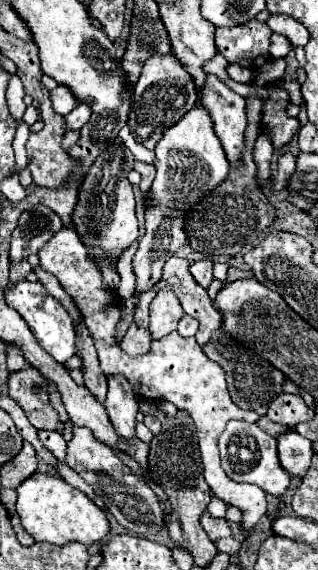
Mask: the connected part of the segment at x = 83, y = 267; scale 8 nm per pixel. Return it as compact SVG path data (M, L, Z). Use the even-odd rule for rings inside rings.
M62 228L56 232L56 236L38 252L40 266L54 274L62 288L74 298L78 304L82 316L86 316L86 328L94 340L100 368L106 376L122 374L134 388L134 392L144 400L166 400L172 402L176 408L186 410L194 424L198 434L198 446L202 452L202 464L204 464L204 478L212 492L222 498L226 504L236 506L242 510L242 530L248 534L248 530L266 514L266 492L260 486L254 484L240 484L228 478L220 464L220 452L218 452L218 436L224 432L226 424L230 420L244 420L244 422L256 422L260 416L252 410L238 408L230 394L226 384L226 372L212 360L208 360L202 352L202 348L196 344L194 338L180 336L176 330L160 340L152 340L152 348L146 354L130 356L126 354L120 344L116 342L116 328L122 318L120 298L112 294L102 280L102 272L94 258L88 254L88 248L84 246L82 238L68 228Z

